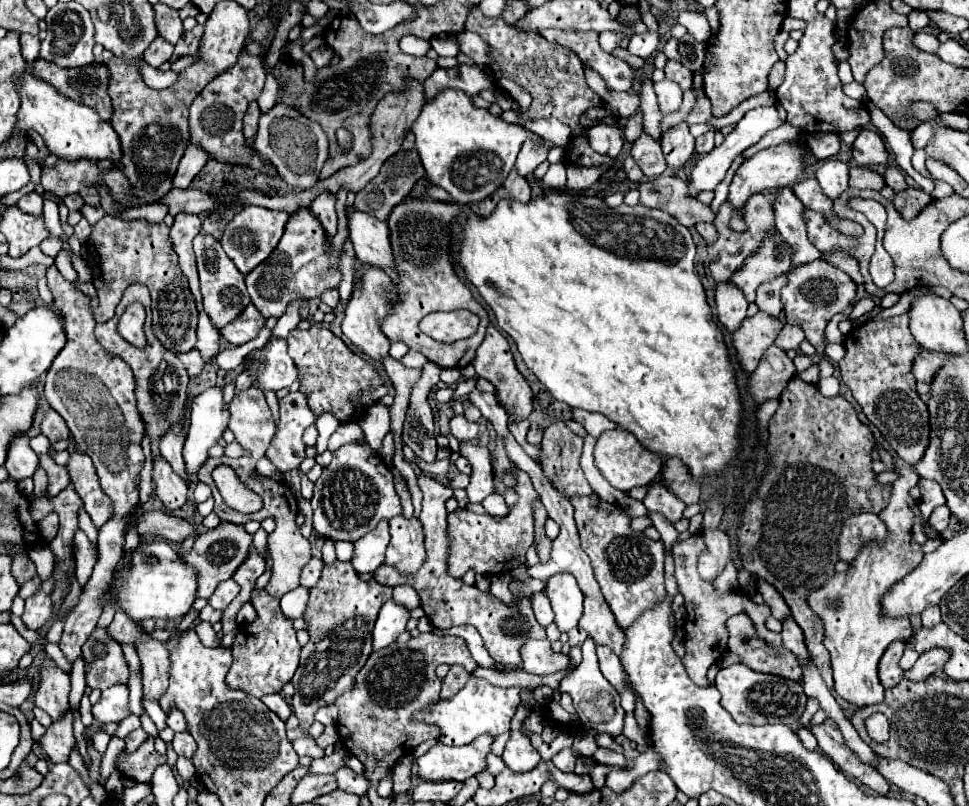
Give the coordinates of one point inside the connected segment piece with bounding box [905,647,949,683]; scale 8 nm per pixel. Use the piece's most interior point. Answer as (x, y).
(929, 663)

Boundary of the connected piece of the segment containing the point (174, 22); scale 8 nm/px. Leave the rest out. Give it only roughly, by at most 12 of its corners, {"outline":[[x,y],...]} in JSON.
{"outline":[[155,3],[157,33],[175,45],[183,35],[179,13]]}

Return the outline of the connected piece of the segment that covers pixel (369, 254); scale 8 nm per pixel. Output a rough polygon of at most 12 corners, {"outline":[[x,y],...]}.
{"outline":[[349,207],[357,259],[399,285],[387,223]]}

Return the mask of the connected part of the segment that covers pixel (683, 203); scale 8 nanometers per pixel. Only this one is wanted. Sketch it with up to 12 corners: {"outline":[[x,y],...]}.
{"outline":[[661,175],[641,183],[641,203],[685,227],[715,221],[711,207],[687,197],[687,183]]}

